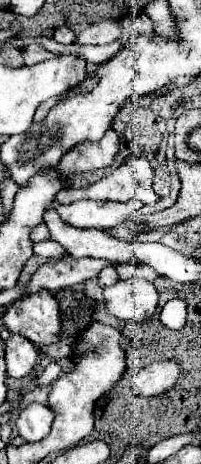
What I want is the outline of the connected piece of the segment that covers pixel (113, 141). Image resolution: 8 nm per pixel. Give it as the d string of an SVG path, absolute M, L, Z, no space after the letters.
M109 129L105 137L97 143L83 143L75 149L71 149L67 155L63 155L61 163L57 165L59 175L63 175L63 181L85 173L85 171L97 171L115 161L115 155L119 151L119 135Z

